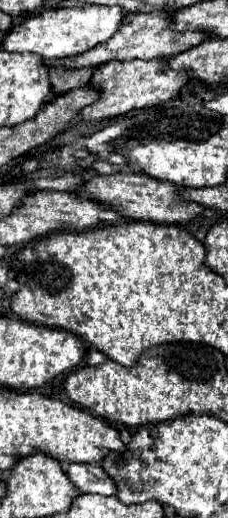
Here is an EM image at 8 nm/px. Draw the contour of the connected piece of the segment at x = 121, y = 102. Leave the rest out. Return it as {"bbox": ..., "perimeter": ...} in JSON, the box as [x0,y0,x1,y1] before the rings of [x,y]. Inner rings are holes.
{"bbox":[81,58,191,120],"perimeter":[[[155,58],[155,60],[113,60],[97,68],[93,74],[91,84],[97,84],[101,88],[101,98],[99,102],[83,108],[81,118],[85,120],[101,120],[109,116],[119,116],[129,110],[137,108],[151,108],[159,106],[163,102],[173,100],[179,90],[191,80],[191,74],[175,74],[167,66],[169,58]]]}

